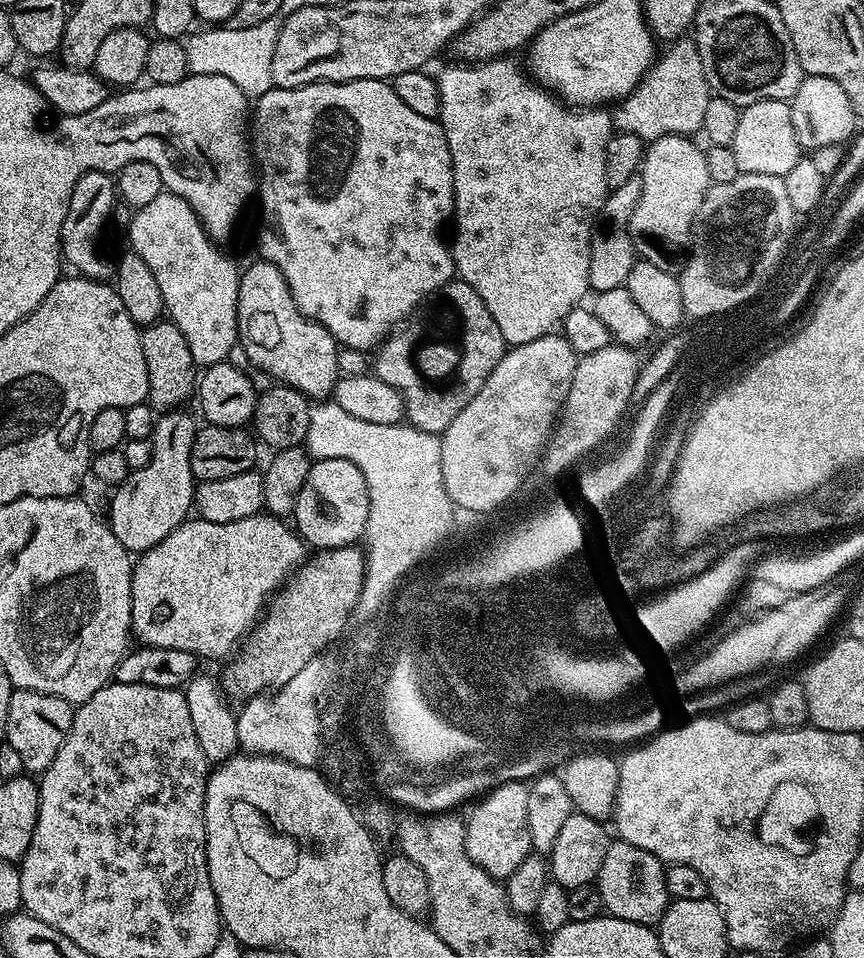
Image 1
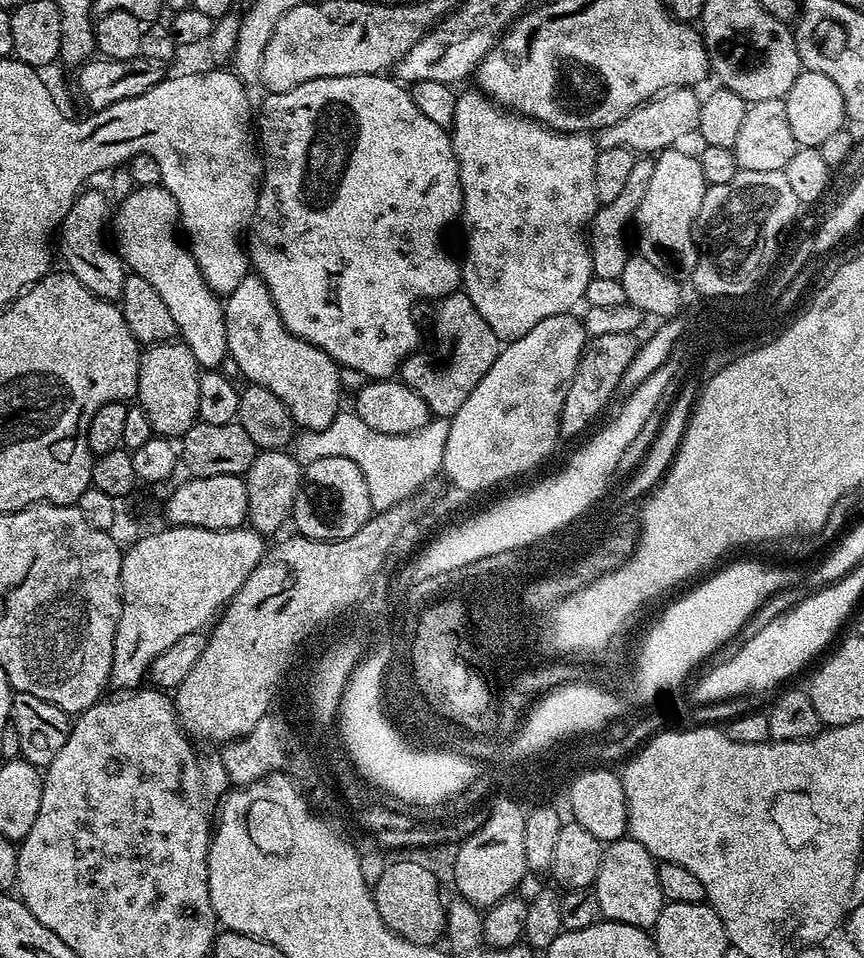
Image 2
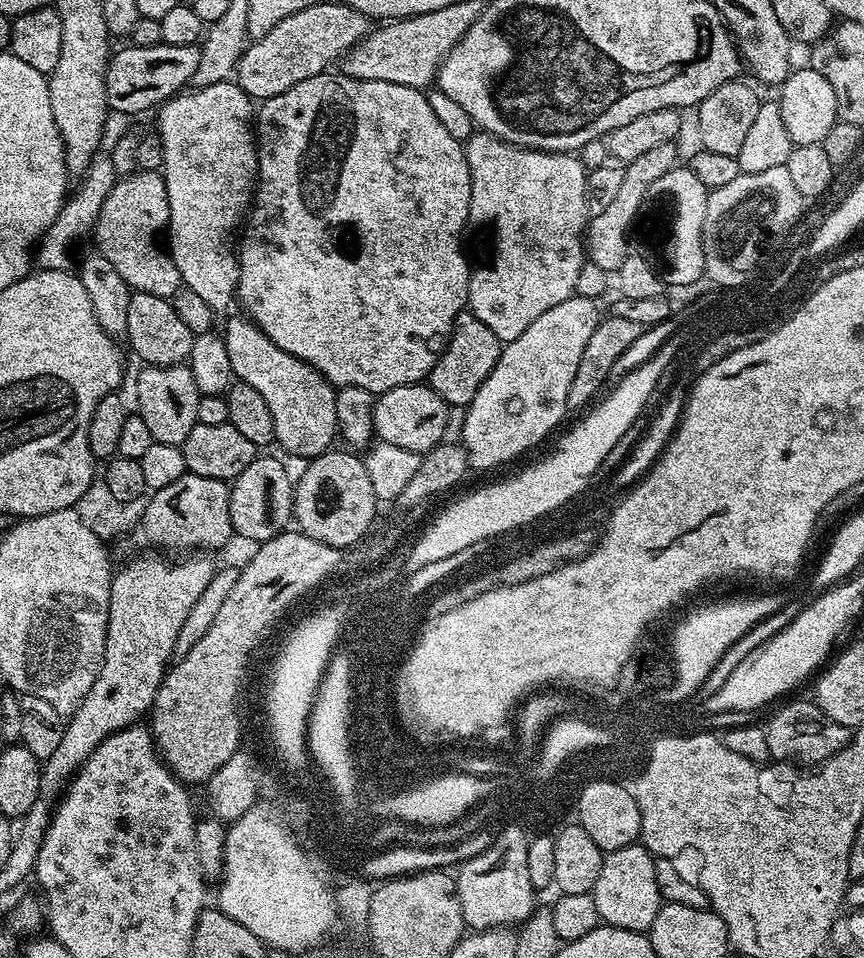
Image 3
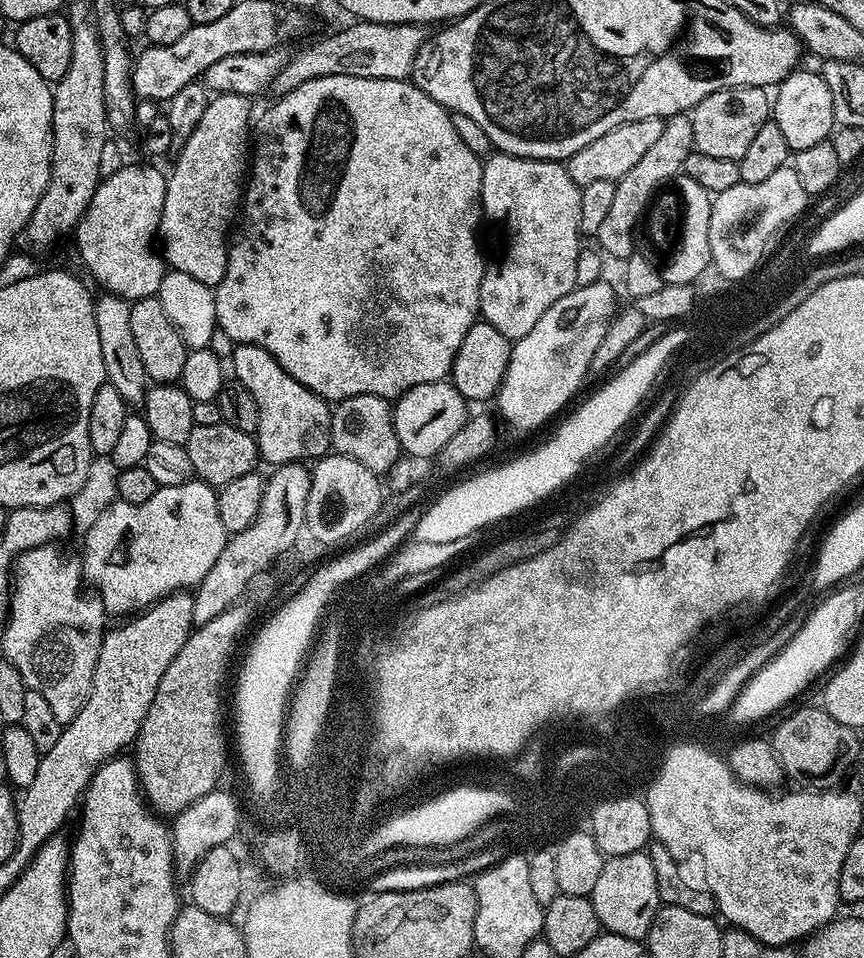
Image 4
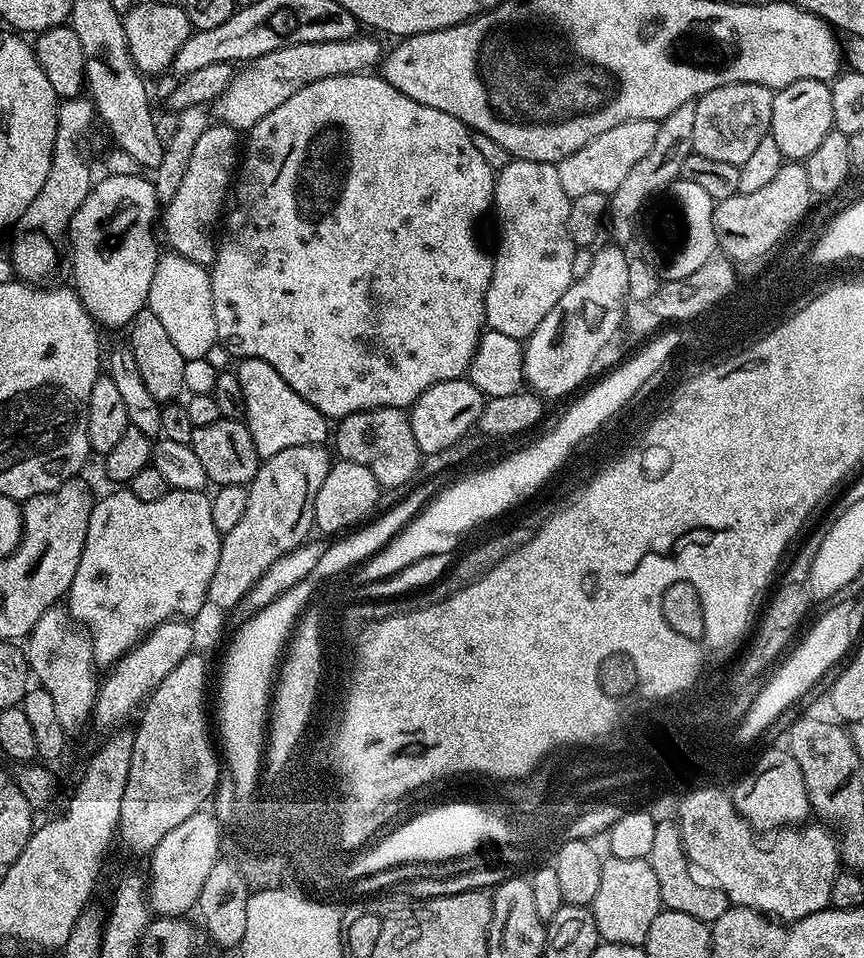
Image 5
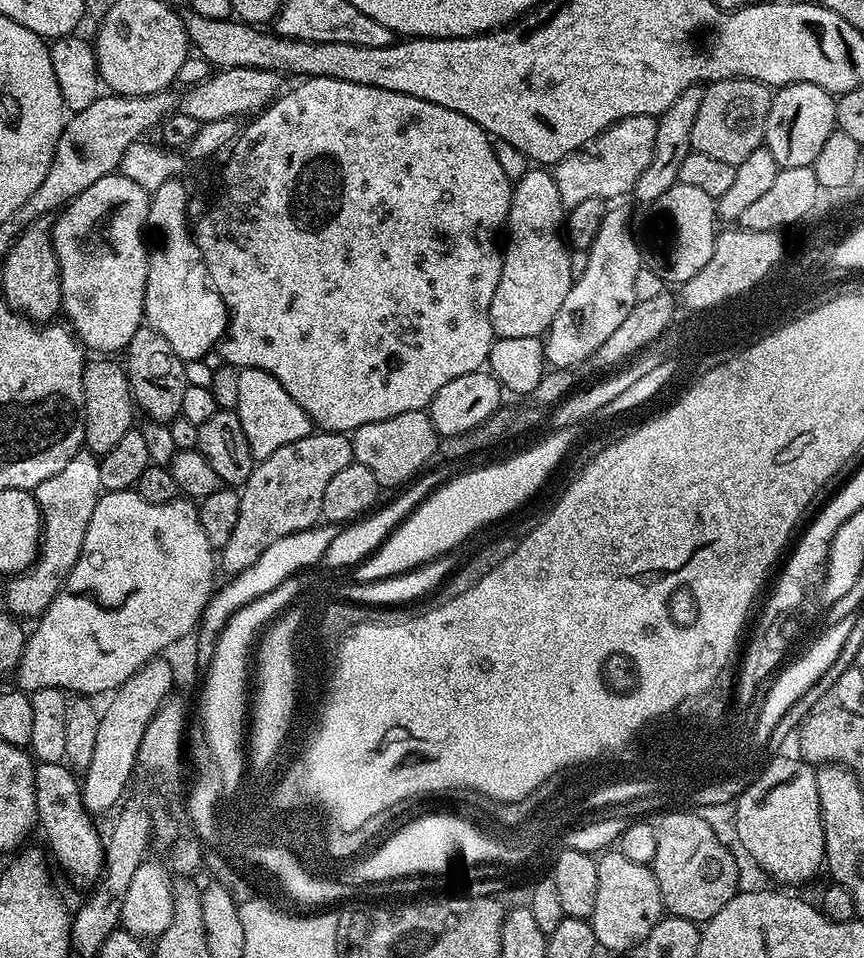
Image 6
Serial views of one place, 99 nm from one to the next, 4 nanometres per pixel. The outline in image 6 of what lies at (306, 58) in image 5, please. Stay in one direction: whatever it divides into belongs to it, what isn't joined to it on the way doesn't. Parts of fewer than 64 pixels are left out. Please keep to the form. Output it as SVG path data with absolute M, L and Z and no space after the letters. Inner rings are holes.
M225 68L213 71L202 84L191 85L179 101L179 111L203 125L219 119L248 118L268 107L281 95L279 71L258 68Z

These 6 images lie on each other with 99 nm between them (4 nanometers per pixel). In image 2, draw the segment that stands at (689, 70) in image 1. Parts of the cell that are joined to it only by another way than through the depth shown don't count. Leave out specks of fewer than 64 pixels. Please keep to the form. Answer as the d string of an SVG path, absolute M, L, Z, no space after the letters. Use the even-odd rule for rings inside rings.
M691 87L669 88L644 104L639 104L626 118L614 122L614 126L606 126L595 133L594 139L600 148L622 146L637 154L659 154L665 148L679 145L683 136L697 131L696 123L700 113L699 95L695 96Z

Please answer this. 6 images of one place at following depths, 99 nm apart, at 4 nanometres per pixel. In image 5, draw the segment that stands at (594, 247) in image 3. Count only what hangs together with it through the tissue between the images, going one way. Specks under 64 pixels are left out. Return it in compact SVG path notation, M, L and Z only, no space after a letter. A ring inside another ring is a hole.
M694 103L683 104L674 110L665 120L658 123L658 138L654 138L654 146L650 146L650 154L638 162L638 166L630 169L626 179L618 190L610 194L610 224L612 220L612 236L617 245L628 246L632 240L632 228L628 223L644 208L648 199L655 197L666 186L681 179L682 162L692 155L694 146Z

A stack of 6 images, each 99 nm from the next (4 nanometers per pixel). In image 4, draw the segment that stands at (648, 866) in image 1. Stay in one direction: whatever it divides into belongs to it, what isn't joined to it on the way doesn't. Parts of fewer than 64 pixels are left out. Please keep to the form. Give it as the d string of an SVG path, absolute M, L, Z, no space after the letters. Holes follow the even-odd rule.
M647 851L607 857L590 899L604 932L643 941L662 907L658 878L654 878L654 862L650 862Z

